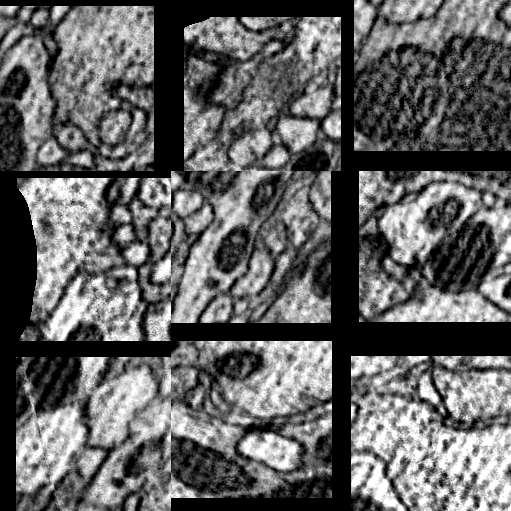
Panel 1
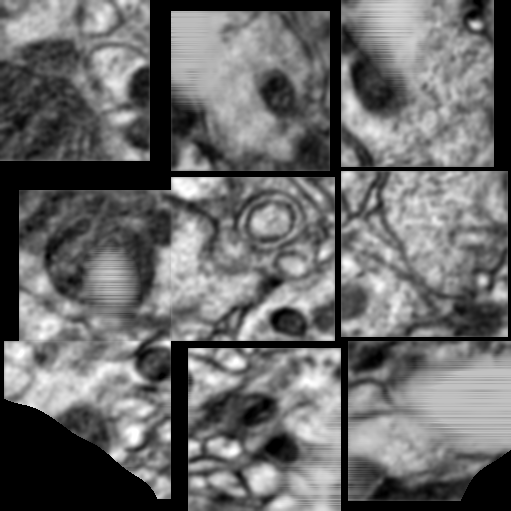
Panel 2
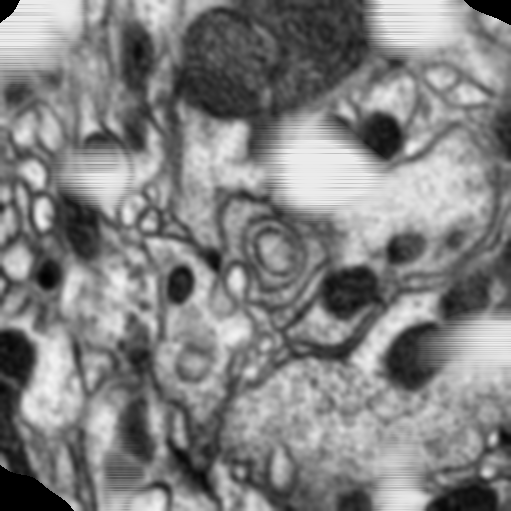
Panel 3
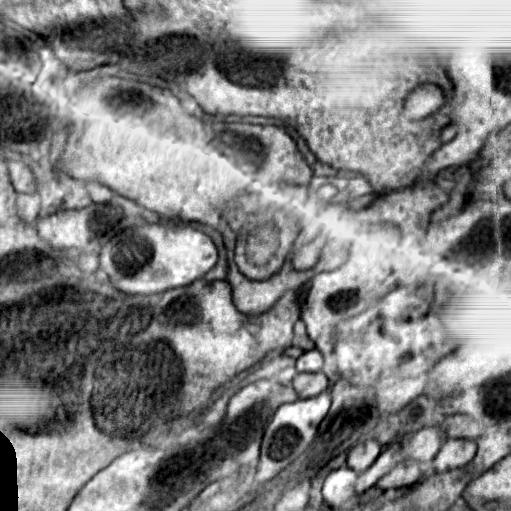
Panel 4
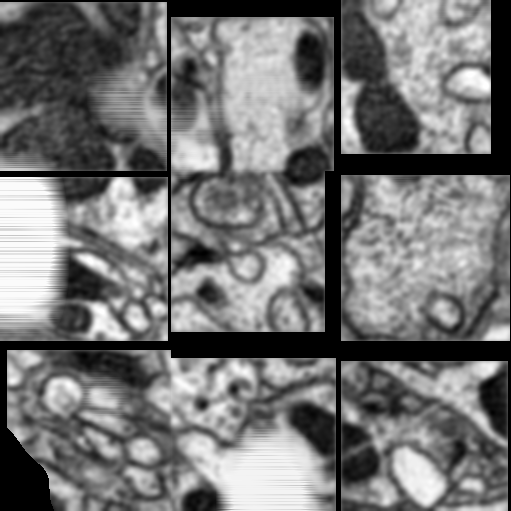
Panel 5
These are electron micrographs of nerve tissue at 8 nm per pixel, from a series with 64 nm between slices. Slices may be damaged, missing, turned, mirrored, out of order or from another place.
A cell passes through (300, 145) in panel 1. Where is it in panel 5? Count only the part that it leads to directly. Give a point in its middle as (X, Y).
(141, 450)

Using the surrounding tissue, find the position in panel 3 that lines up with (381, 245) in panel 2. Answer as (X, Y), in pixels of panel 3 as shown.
(258, 364)

